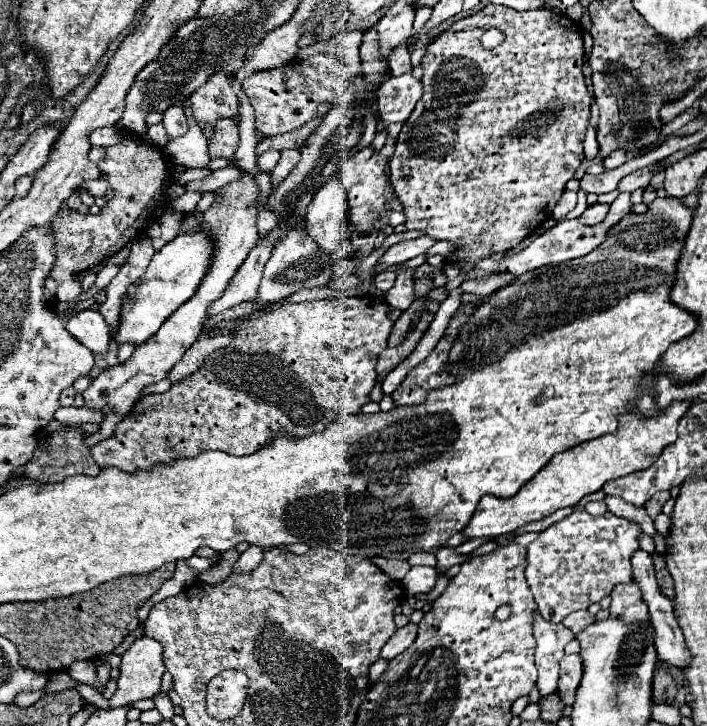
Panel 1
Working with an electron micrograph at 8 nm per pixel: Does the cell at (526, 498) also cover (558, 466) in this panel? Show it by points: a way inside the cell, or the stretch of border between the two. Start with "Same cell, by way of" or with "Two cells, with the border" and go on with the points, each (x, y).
Same cell, by way of (544, 484)

